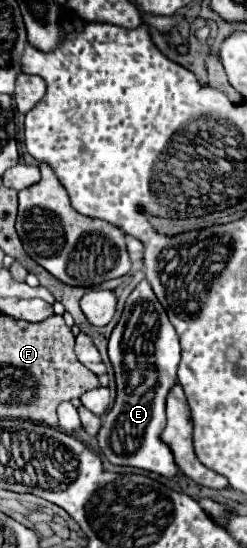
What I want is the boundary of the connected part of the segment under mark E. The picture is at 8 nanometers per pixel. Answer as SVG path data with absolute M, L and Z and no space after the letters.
M146 279L138 283L126 301L124 313L108 339L108 357L114 367L118 393L114 407L104 415L96 435L100 451L114 465L130 465L174 477L178 467L168 445L162 445L160 433L166 425L166 395L176 383L180 341Z

